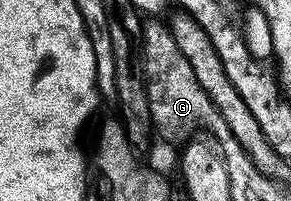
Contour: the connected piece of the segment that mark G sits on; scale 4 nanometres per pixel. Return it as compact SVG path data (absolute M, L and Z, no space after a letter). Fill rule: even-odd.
M157 16L145 18L140 27L146 30L146 55L148 55L147 65L142 67L143 74L147 80L158 79L154 90L154 84L147 84L149 111L151 115L153 129L160 129L162 133L161 142L165 144L179 144L183 137L191 138L194 132L209 131L215 138L218 151L222 154L225 166L228 170L228 177L241 179L244 175L254 177L254 165L247 158L247 153L240 143L236 142L235 136L228 129L224 119L221 118L215 104L205 94L204 89L197 82L196 75L193 74L192 67L189 66L188 59L180 52L180 47L172 37L169 26L165 20L160 21ZM172 133L172 136L170 136Z

